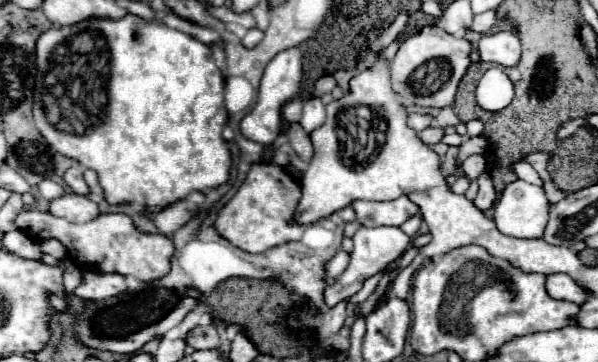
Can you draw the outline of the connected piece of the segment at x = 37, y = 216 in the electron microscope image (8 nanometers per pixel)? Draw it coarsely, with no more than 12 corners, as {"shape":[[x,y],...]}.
{"shape":[[26,210],[20,230],[72,262],[144,282],[170,272],[172,240],[126,214],[72,224]]}

